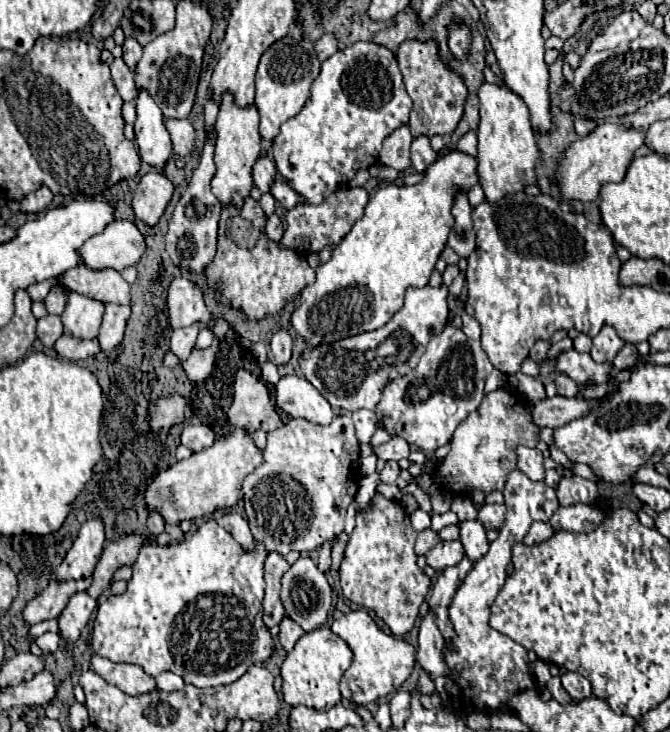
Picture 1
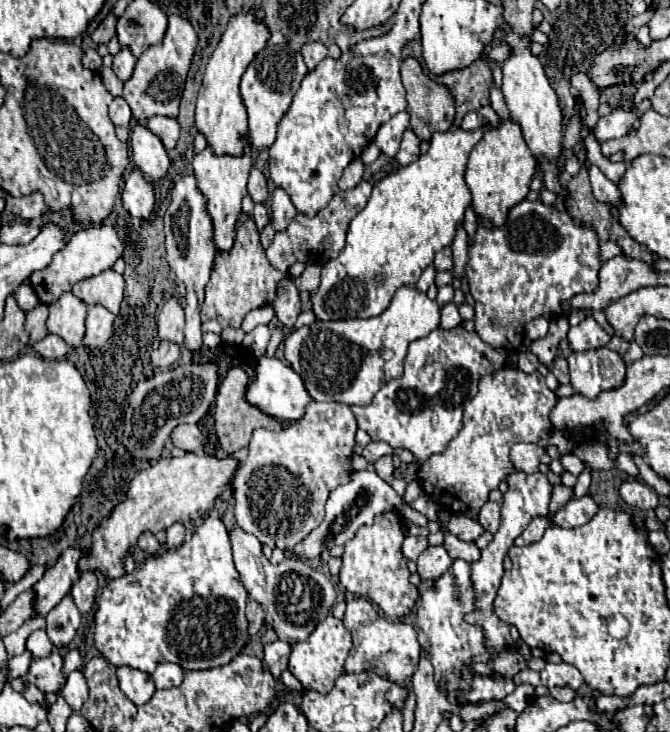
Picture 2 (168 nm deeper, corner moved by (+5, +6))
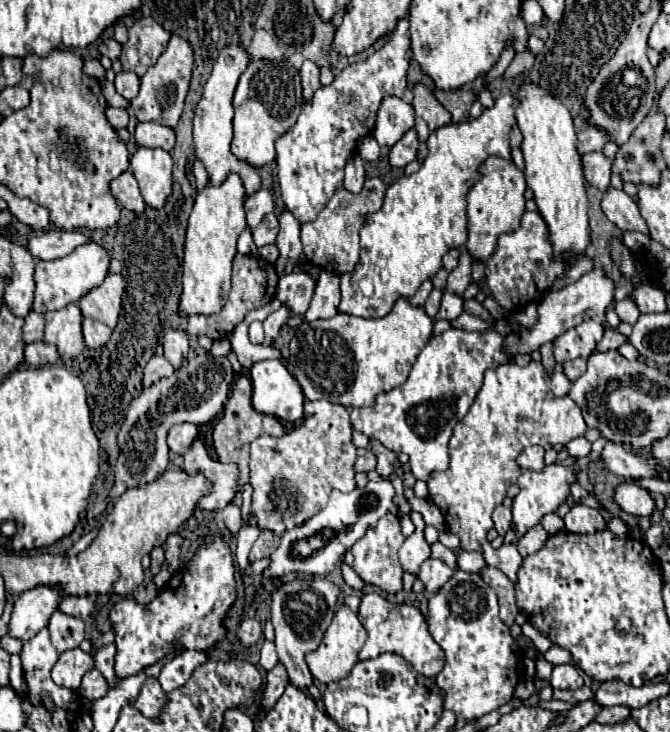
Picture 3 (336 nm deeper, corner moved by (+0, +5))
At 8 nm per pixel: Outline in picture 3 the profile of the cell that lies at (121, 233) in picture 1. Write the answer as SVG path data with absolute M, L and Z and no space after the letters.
M95 241L77 247L67 257L61 257L55 261L37 261L37 265L35 265L37 289L35 289L33 311L47 313L47 311L61 309L69 303L77 303L83 295L87 295L91 289L95 289L95 287L99 287L99 283L103 283L107 271L109 271L109 255Z

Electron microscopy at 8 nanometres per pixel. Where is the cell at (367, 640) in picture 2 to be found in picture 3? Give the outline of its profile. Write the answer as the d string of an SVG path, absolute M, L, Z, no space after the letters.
M367 593L361 599L361 607L359 607L359 619L367 629L367 643L363 645L359 659L375 659L381 653L397 653L403 659L407 659L409 663L413 663L413 667L427 677L435 677L443 665L445 665L445 655L443 649L435 643L435 639L431 637L429 629L427 629L427 621L423 617L423 613L413 607L413 605L399 605L399 603L391 603L385 597L381 597L379 593Z

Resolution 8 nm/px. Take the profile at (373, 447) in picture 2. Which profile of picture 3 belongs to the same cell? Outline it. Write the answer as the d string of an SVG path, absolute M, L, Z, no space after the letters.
M367 453L365 457L357 457L353 469L355 469L357 473L367 473L367 471L371 471L373 467L375 467L375 455Z

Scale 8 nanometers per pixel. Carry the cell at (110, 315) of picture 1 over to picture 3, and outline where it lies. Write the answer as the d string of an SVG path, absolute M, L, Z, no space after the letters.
M83 319L83 339L87 347L91 349L103 347L109 341L109 335L111 335L111 329L105 323L95 319Z

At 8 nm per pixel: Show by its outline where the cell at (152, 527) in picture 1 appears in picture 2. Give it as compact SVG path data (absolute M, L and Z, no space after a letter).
M144 532L140 538L138 538L138 546L146 552L146 554L156 554L160 550L160 544L156 540L156 536L152 532Z

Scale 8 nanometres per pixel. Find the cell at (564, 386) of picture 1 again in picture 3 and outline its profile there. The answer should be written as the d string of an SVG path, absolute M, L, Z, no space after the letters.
M579 357L579 359L567 361L567 363L563 363L563 369L565 369L565 375L567 375L571 381L575 381L575 379L579 379L579 377L585 373L585 369L587 369L587 359Z

